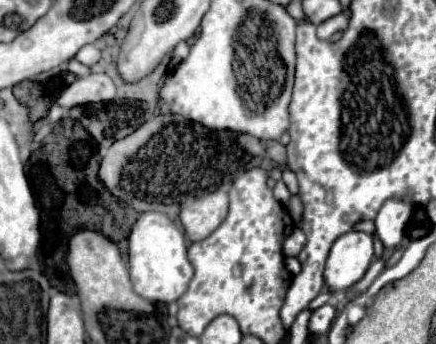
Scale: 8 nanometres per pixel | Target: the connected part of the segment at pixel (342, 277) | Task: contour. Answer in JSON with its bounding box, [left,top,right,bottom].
[325,232,373,292]

